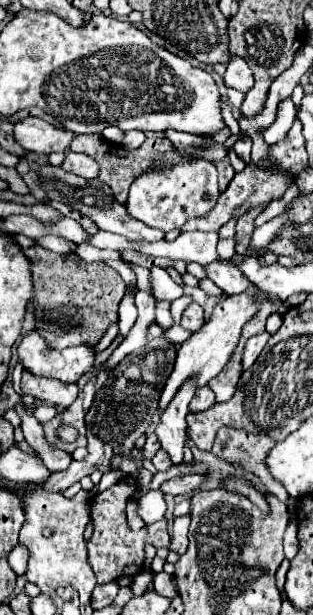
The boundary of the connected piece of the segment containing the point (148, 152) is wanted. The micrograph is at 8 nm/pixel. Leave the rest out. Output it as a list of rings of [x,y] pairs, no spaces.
[[[79,135],[75,139],[75,143],[71,143],[71,151],[75,151],[75,153],[87,153],[89,157],[93,157],[99,163],[99,167],[101,167],[99,179],[113,189],[115,199],[119,203],[123,203],[123,205],[127,203],[127,193],[129,193],[131,183],[151,165],[151,159],[155,159],[157,153],[167,153],[173,159],[177,159],[181,155],[189,155],[189,153],[179,153],[169,139],[145,139],[145,143],[137,151],[125,151],[123,147],[119,147],[115,143],[103,143],[99,135]]]

